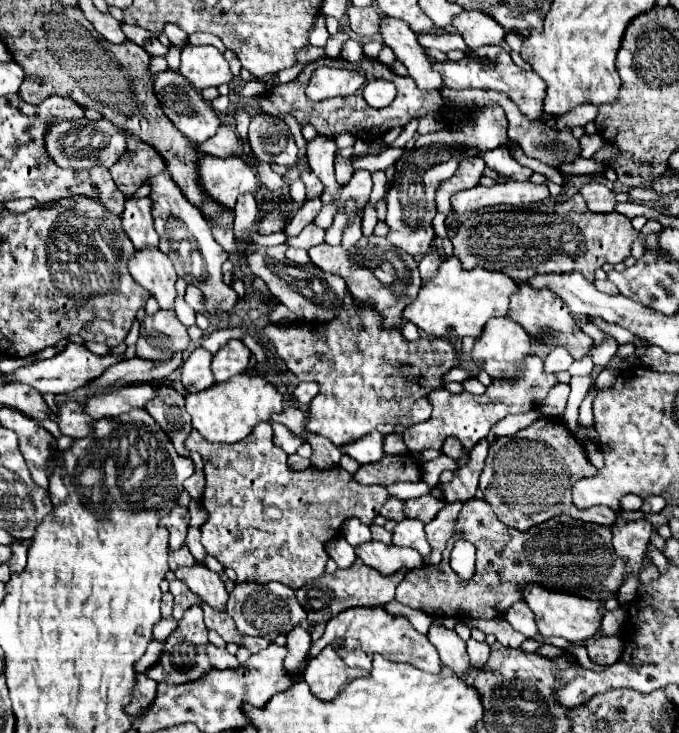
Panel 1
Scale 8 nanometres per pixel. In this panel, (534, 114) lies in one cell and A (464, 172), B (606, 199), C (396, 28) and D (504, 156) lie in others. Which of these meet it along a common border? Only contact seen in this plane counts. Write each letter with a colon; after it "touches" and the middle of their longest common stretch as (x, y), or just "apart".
A: apart
B: apart
C: touches (439, 75)
D: apart

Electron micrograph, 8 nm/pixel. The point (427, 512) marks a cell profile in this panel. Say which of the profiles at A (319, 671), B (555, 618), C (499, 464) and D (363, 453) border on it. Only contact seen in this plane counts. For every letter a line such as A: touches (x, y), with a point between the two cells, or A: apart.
A: apart
B: apart
C: apart
D: apart

